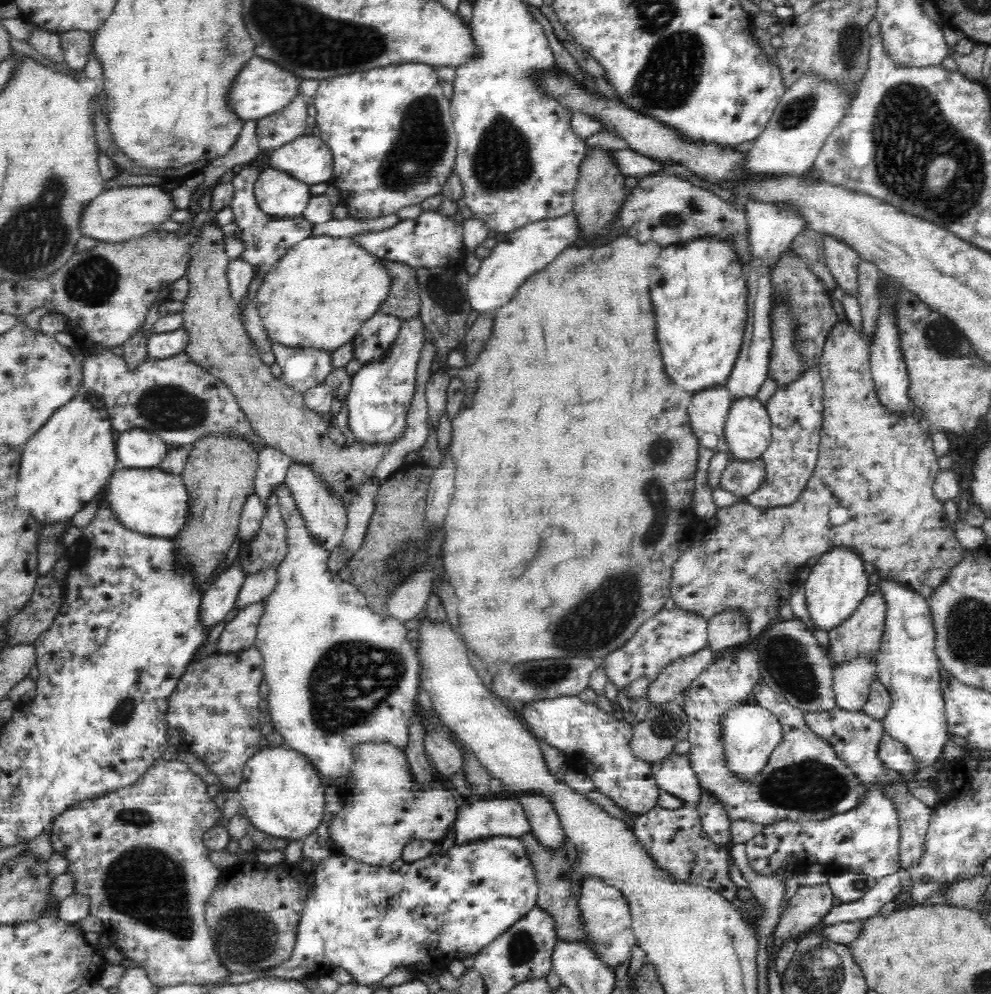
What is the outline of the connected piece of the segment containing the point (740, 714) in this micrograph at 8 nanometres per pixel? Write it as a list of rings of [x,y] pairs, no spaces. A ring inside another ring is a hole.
[[[746,702],[728,709],[721,716],[721,736],[723,736],[725,764],[738,779],[746,781],[756,776],[767,764],[772,750],[782,740],[783,728],[770,709]]]

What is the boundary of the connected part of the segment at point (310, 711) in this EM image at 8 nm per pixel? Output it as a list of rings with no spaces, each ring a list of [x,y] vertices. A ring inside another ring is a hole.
[[[280,485],[277,488],[277,495],[282,518],[287,526],[288,552],[277,568],[277,584],[273,588],[272,594],[269,594],[264,600],[264,612],[262,612],[262,616],[258,620],[254,644],[256,649],[260,651],[260,655],[262,655],[263,678],[266,680],[269,690],[266,698],[268,703],[266,712],[270,717],[273,730],[279,732],[282,737],[282,746],[290,747],[294,751],[302,753],[306,759],[312,762],[316,771],[319,772],[321,780],[324,781],[325,789],[339,787],[342,784],[346,784],[351,777],[352,746],[362,743],[383,743],[384,741],[392,743],[403,750],[408,746],[411,716],[416,712],[418,705],[417,693],[420,690],[418,659],[408,642],[407,629],[404,623],[389,615],[382,616],[380,613],[372,611],[368,600],[364,598],[359,589],[341,580],[339,573],[328,571],[327,560],[329,552],[308,535],[308,531],[304,527],[304,521],[302,521],[302,515],[298,513],[288,487]]]

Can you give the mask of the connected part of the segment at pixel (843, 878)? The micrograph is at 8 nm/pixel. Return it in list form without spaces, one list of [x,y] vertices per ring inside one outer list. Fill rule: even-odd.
[[[846,872],[840,874],[830,873],[829,885],[833,895],[840,898],[841,902],[854,902],[864,896],[867,890],[870,890],[877,879],[864,873]]]

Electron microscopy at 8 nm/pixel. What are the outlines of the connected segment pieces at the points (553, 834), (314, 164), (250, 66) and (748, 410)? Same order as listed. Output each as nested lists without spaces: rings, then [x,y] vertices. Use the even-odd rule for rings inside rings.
[[[516,793],[514,799],[523,807],[532,835],[542,843],[542,847],[551,852],[560,849],[565,833],[552,801],[538,793]]]
[[[302,135],[271,151],[269,166],[310,186],[322,182],[329,184],[333,156],[320,136]]]
[[[254,56],[244,68],[242,72],[238,74],[238,78],[235,78],[231,86],[231,91],[228,92],[229,104],[233,114],[239,116],[240,119],[246,120],[258,120],[274,112],[282,110],[284,107],[288,107],[288,104],[295,100],[300,90],[300,84],[302,78],[293,74],[288,70],[284,70],[276,63],[258,56]]]
[[[756,397],[733,400],[724,435],[731,458],[744,462],[762,458],[771,442],[771,424],[766,407]]]

